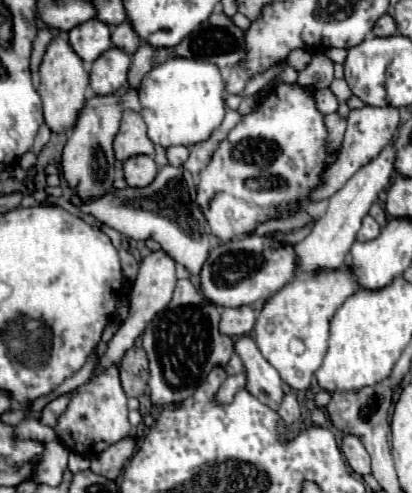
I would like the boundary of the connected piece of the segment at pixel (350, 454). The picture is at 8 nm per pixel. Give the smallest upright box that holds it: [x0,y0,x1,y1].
[341,435,371,475]

